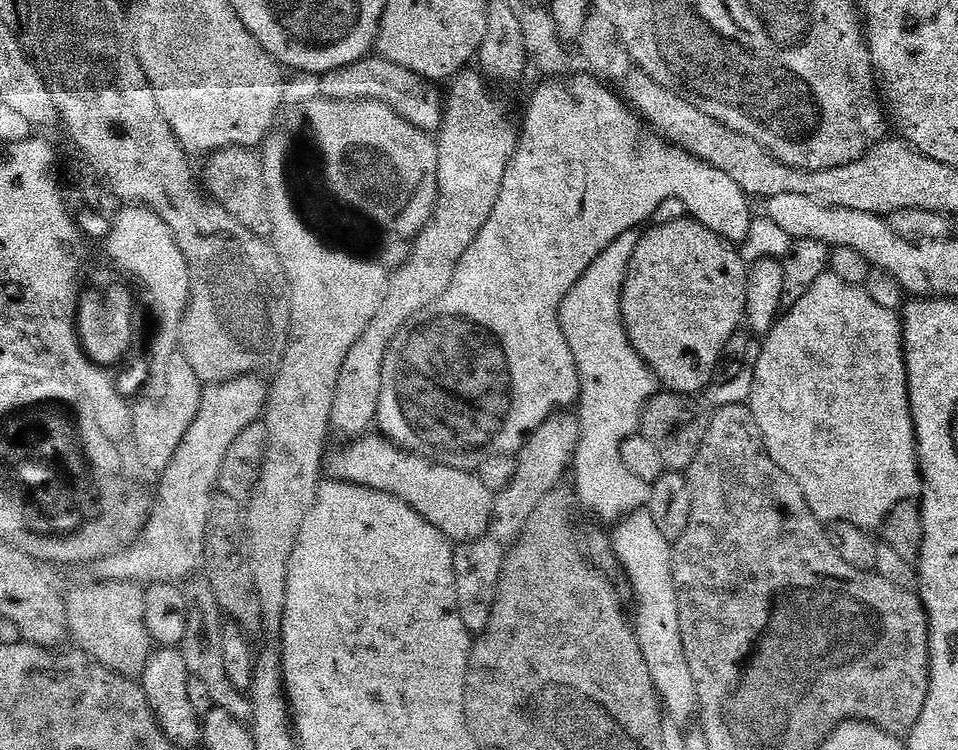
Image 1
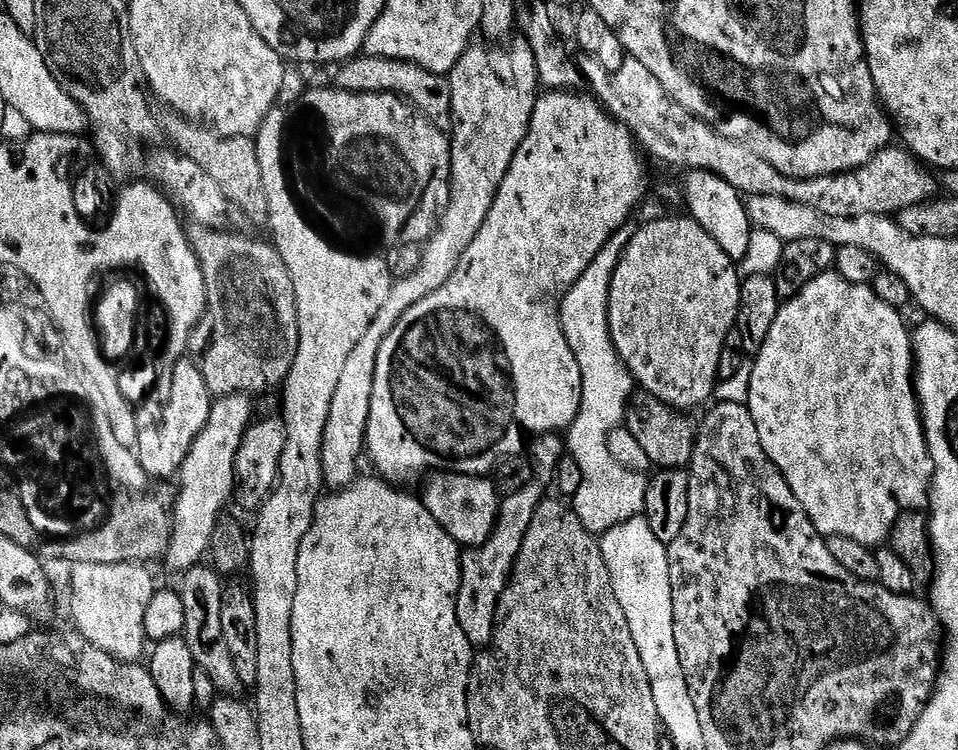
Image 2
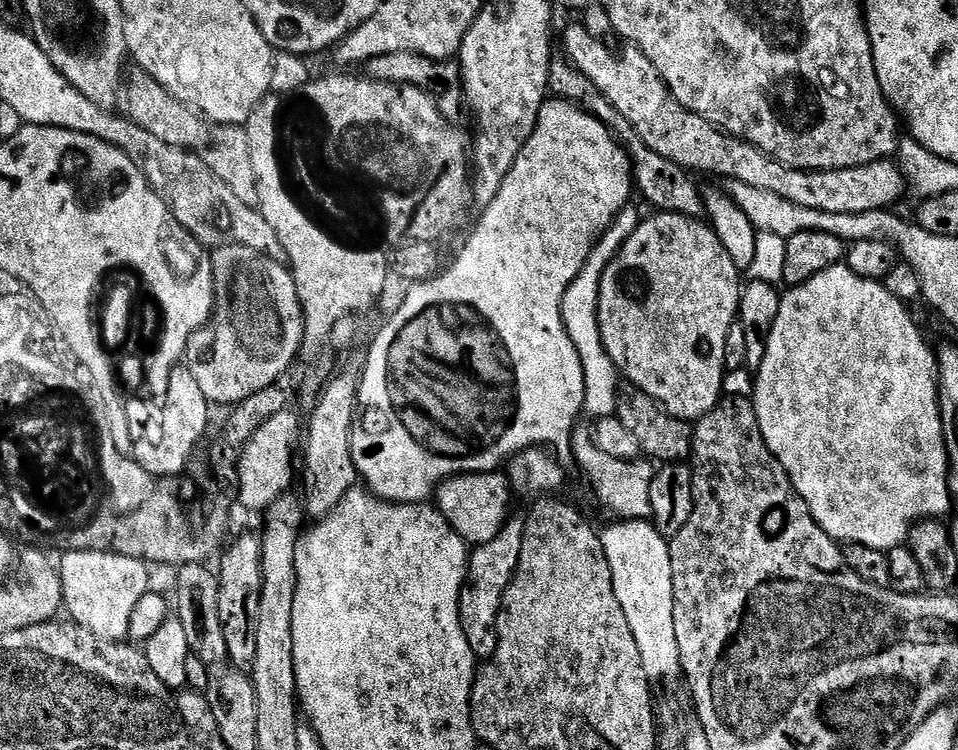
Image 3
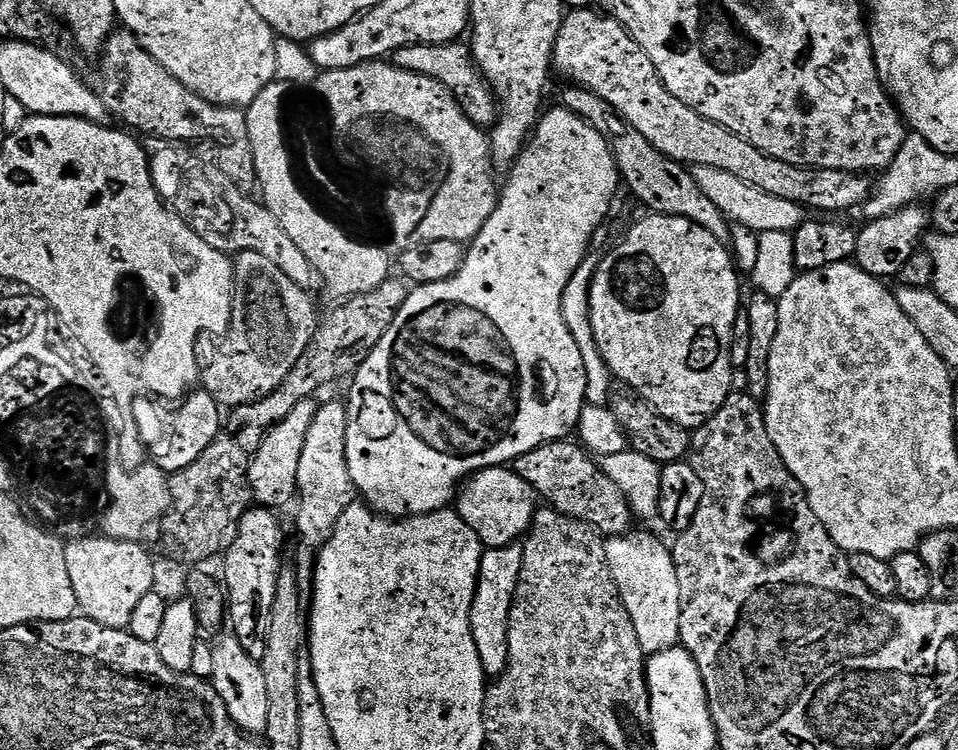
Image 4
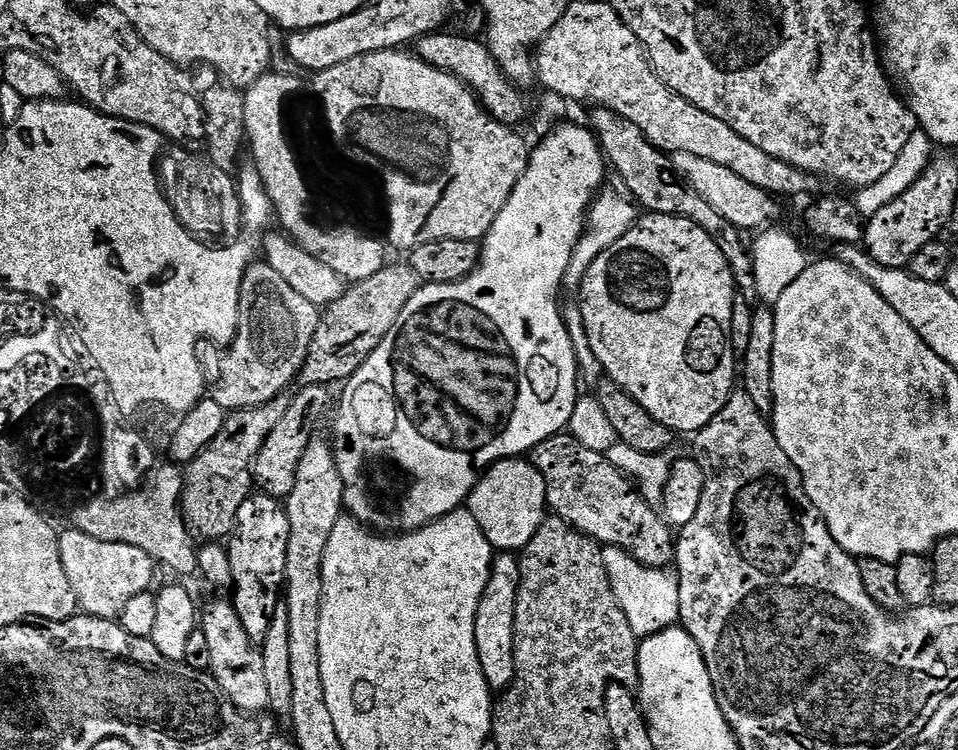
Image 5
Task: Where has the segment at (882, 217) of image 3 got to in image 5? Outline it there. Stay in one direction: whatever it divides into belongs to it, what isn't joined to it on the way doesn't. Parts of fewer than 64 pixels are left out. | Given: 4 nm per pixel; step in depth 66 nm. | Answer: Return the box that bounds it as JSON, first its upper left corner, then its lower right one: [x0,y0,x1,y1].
[670,152,777,230]

